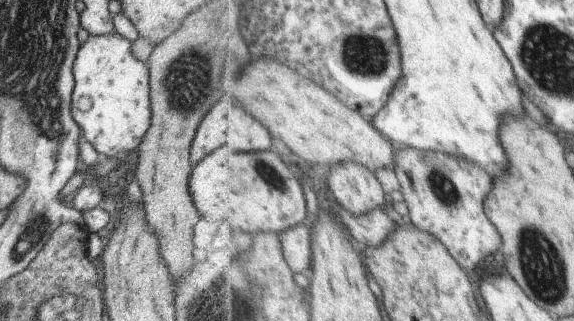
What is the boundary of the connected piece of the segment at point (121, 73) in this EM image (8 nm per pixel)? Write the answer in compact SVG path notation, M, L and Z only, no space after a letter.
M115 31L88 35L73 56L71 73L71 115L84 140L101 158L135 154L148 130L151 110L147 65L134 59L130 53L130 41Z

